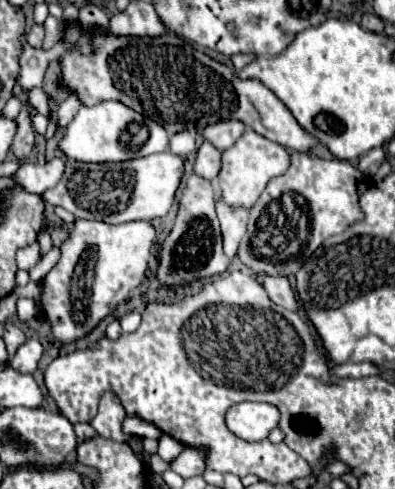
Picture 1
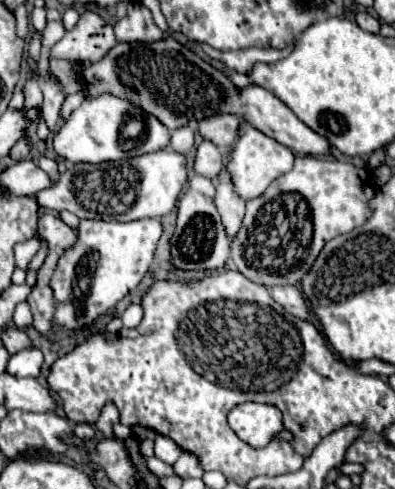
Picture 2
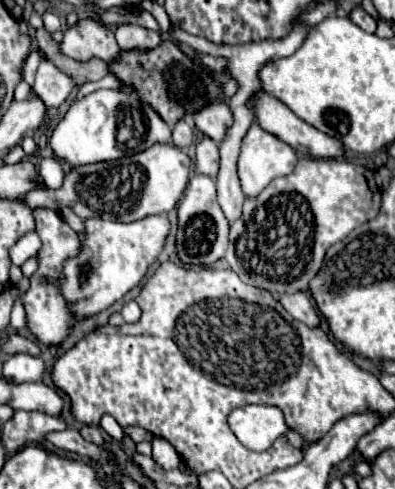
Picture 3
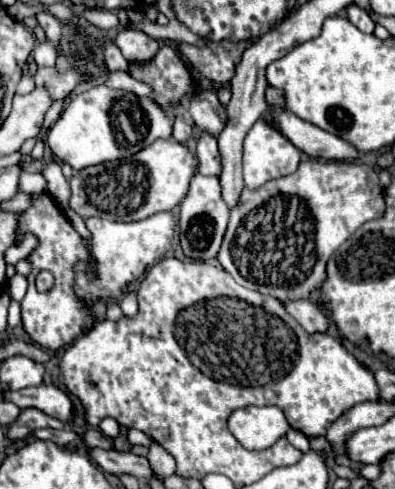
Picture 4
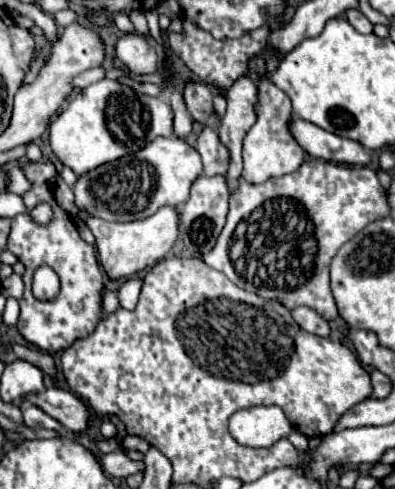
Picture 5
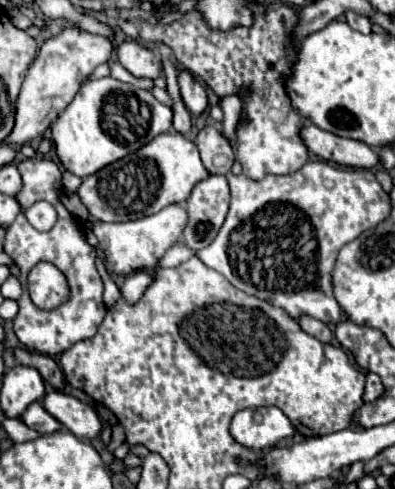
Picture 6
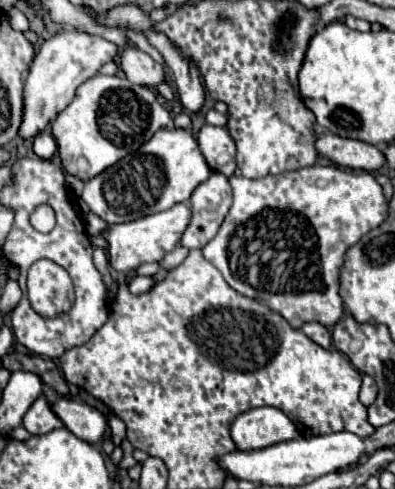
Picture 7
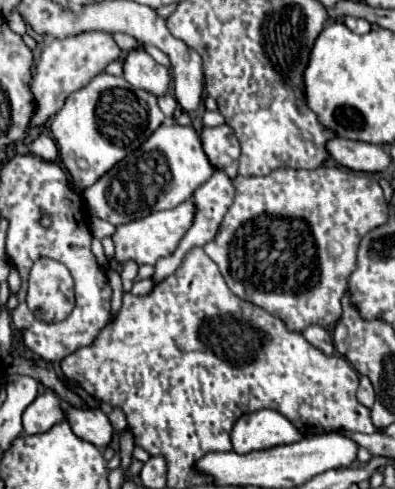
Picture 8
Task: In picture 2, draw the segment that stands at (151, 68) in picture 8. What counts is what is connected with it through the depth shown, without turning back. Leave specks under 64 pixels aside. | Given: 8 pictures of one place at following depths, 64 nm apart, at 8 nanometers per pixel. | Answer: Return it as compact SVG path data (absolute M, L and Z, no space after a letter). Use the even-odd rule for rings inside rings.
M130 4L128 16L114 26L118 42L144 42L152 44L162 38L162 30L154 24L148 8L140 4Z

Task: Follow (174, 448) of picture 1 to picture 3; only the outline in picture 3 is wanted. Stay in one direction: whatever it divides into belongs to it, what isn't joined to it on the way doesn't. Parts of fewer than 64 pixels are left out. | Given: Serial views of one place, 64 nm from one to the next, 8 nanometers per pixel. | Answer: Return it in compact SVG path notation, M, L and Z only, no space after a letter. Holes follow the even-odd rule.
M154 438L154 442L152 442L152 458L164 470L174 470L180 464L180 456L176 454L176 450L164 438Z

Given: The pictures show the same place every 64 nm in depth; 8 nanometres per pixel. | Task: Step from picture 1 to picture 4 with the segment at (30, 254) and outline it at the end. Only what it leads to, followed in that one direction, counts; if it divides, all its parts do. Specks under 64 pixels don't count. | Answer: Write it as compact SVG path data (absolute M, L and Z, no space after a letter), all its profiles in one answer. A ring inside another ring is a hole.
M28 234L20 244L8 248L8 252L4 254L6 264L16 264L18 260L24 260L24 258L36 248L36 244L38 244L38 240L36 240L32 234Z

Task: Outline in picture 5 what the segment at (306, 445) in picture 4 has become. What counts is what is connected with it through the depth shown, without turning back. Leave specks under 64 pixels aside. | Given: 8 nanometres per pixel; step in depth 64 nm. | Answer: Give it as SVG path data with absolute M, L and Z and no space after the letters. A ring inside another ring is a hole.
M294 429L288 436L288 440L299 452L304 452L304 450L308 449L308 437L301 432L298 432L298 430L296 429Z

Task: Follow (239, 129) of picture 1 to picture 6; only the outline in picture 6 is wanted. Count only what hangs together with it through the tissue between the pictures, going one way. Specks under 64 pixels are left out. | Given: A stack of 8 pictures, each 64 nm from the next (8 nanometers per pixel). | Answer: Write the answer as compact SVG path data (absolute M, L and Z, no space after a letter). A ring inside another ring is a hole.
M178 68L178 84L180 84L180 94L184 106L200 116L208 108L208 98L206 98L206 88L184 68Z

